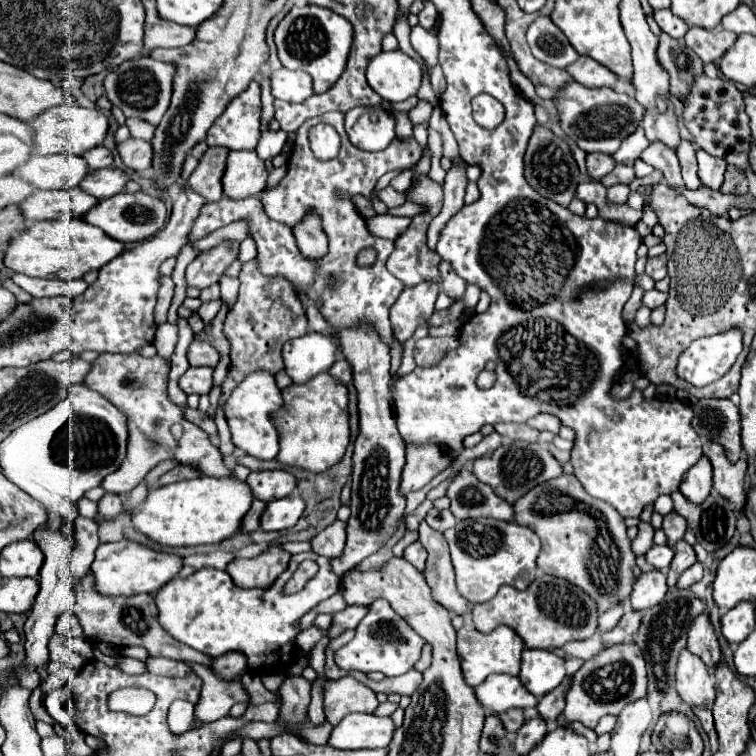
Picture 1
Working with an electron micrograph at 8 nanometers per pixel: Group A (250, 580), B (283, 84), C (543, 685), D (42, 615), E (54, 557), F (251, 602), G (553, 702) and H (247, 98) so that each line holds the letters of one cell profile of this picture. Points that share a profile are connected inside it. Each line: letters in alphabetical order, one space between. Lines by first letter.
A
B
C
D E
F
G
H

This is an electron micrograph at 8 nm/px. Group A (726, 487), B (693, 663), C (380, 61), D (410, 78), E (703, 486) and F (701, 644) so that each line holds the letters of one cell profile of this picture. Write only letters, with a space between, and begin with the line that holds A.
A
B
C D
E
F

